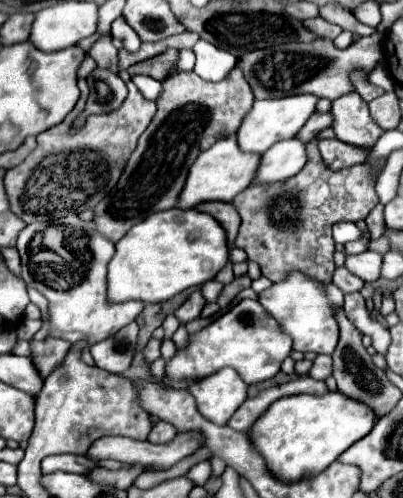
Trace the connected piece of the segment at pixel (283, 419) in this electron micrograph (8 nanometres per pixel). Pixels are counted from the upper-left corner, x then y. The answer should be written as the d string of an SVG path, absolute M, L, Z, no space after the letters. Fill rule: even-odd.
M340 392L324 396L286 396L276 400L246 432L252 448L262 454L270 474L280 482L300 482L326 470L346 448L364 438L376 424L372 410Z

